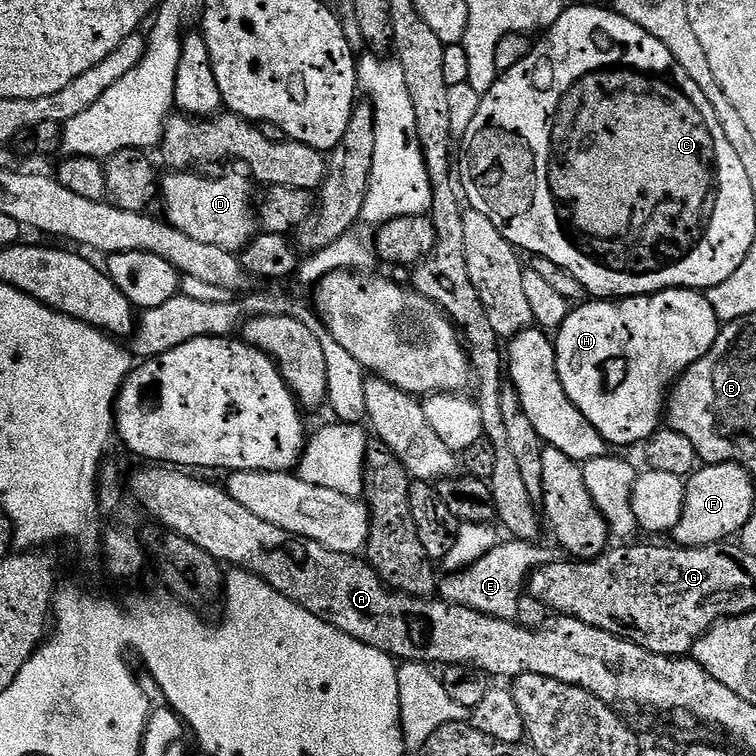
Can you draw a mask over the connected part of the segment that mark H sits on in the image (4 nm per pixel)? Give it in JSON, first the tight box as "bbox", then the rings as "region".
{"bbox":[555,288,722,445],"region":[[[667,288],[665,292],[654,292],[650,296],[596,298],[591,302],[593,304],[584,302],[573,307],[568,313],[566,322],[562,322],[562,326],[555,333],[556,365],[558,366],[560,381],[570,398],[570,402],[592,423],[594,430],[598,430],[598,434],[603,438],[605,445],[636,443],[639,445],[641,442],[647,441],[648,437],[655,434],[661,427],[662,417],[666,412],[666,401],[670,395],[672,385],[684,375],[685,370],[691,364],[701,360],[712,349],[714,342],[720,337],[722,322],[714,314],[714,306],[710,306],[707,295],[694,288]]]}

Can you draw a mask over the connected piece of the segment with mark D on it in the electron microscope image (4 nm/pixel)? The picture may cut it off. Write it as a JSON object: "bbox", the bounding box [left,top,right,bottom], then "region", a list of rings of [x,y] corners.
{"bbox":[158,170,258,253],"region":[[[189,170],[187,172],[173,172],[167,173],[168,177],[161,179],[158,184],[158,196],[162,201],[164,199],[164,212],[163,215],[166,217],[168,223],[172,224],[173,227],[177,228],[182,234],[188,234],[190,238],[194,238],[197,242],[206,242],[209,246],[222,246],[227,252],[239,253],[245,248],[252,237],[257,235],[258,232],[258,212],[254,207],[254,196],[252,200],[252,187],[254,187],[253,181],[249,179],[247,175],[244,176],[220,176],[217,180],[207,180],[206,177],[200,176],[204,174],[197,174],[195,171]]]}

